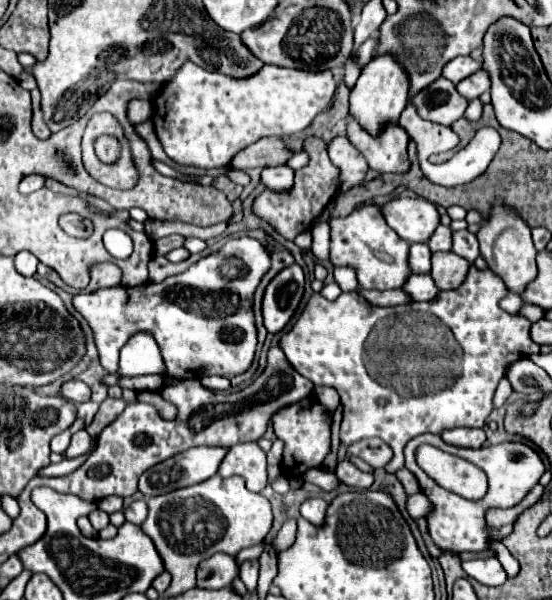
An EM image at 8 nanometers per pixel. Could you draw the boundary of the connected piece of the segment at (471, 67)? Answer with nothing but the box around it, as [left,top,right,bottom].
[441,56,481,84]

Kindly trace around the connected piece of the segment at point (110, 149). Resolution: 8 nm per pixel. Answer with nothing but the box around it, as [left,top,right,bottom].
[95,135,120,163]

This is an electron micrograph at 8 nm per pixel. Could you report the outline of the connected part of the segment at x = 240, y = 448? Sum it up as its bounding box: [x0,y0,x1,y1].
[219,442,267,492]

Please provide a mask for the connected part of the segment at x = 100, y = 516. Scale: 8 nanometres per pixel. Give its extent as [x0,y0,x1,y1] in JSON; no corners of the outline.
[87,508,109,532]

